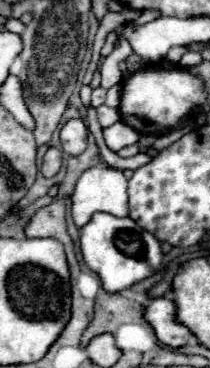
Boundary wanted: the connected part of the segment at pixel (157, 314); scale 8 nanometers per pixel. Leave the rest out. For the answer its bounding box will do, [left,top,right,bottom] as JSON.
[144,297,192,347]

